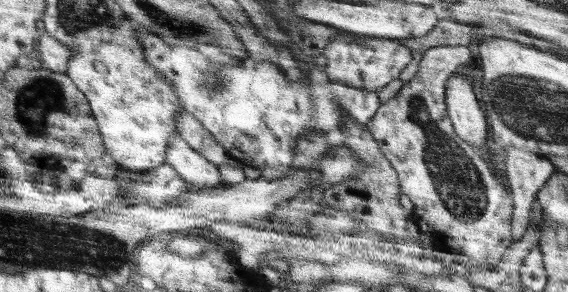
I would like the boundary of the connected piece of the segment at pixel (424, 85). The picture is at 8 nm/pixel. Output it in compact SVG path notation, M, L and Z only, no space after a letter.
M440 46L421 53L418 72L398 94L384 103L378 113L366 124L380 151L396 170L400 192L414 204L414 219L420 233L430 235L436 249L458 251L470 259L498 263L506 247L512 242L512 199L506 189L494 179L480 151L465 143L455 132L446 107L447 81L456 69L473 59L473 46Z

